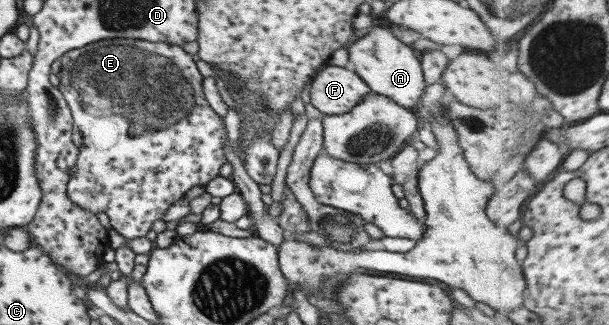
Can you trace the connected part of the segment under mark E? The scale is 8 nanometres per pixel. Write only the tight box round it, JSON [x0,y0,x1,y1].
[57,39,225,239]

